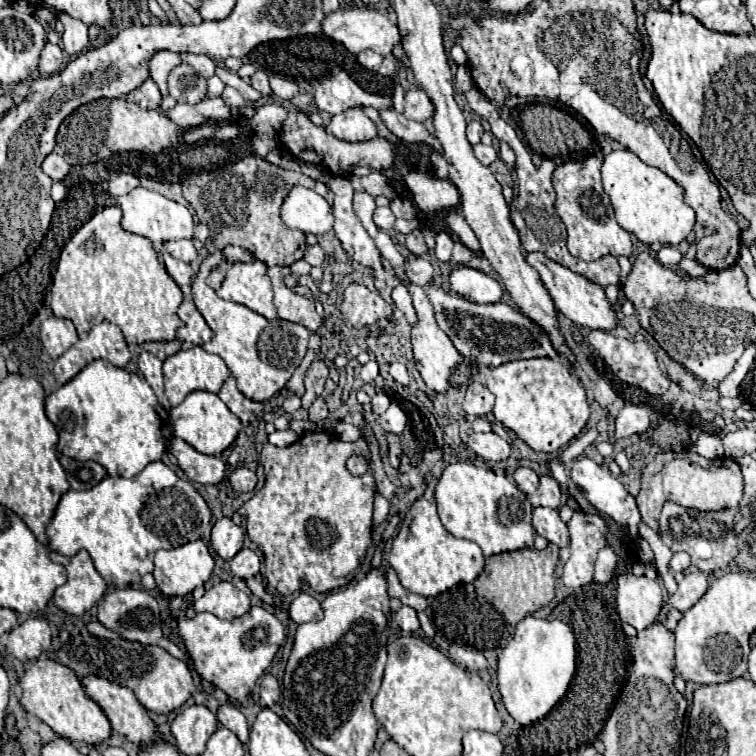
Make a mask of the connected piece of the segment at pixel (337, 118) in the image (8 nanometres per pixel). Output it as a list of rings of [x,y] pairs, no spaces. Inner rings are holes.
[[[356,107],[334,115],[330,119],[330,123],[326,125],[326,131],[330,135],[334,135],[336,139],[350,141],[350,143],[370,141],[370,139],[378,137],[376,125],[370,121],[370,117],[366,117],[366,113],[362,109],[356,109]]]

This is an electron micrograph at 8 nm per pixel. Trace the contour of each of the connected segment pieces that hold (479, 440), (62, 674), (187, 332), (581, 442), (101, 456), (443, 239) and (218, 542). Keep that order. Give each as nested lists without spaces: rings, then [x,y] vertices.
[[[472,433],[468,439],[468,447],[484,461],[500,463],[506,461],[512,453],[512,445],[496,433]]]
[[[40,657],[36,663],[32,663],[26,669],[24,677],[20,679],[20,687],[22,687],[20,703],[24,705],[24,709],[36,715],[38,719],[42,719],[46,725],[50,725],[52,731],[56,731],[60,737],[72,743],[78,741],[78,743],[90,743],[90,745],[98,745],[110,739],[112,727],[106,713],[100,709],[96,701],[92,701],[84,693],[84,687],[76,677],[76,673],[64,667],[62,663],[56,663],[48,657]]]
[[[184,299],[182,305],[178,307],[178,317],[184,321],[184,329],[180,329],[176,333],[176,337],[180,341],[190,341],[194,345],[204,345],[206,341],[212,339],[212,329],[208,327],[208,323],[204,321],[204,317],[200,315],[200,311],[196,309],[196,305],[192,303],[192,299]]]
[[[590,427],[590,429],[586,429],[584,433],[580,433],[564,451],[562,451],[562,461],[564,463],[570,463],[570,461],[574,461],[578,455],[582,455],[584,453],[584,449],[588,447],[588,445],[592,445],[594,443],[594,439],[598,437],[598,431],[596,431],[596,427]]]
[[[106,359],[88,363],[66,385],[46,395],[44,409],[60,437],[56,445],[58,453],[78,461],[92,459],[112,477],[134,477],[148,463],[160,461],[172,435],[170,415],[156,401],[146,379],[128,373]]]
[[[440,233],[438,237],[436,237],[436,257],[440,259],[440,261],[450,261],[450,257],[452,257],[452,247],[454,247],[454,241],[452,241],[452,237],[448,235],[448,233]]]
[[[222,517],[214,523],[210,543],[224,561],[230,561],[244,547],[244,531],[230,517]]]

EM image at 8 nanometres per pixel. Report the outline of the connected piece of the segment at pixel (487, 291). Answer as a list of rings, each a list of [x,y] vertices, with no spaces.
[[[460,265],[450,273],[450,289],[478,305],[498,303],[504,295],[504,289],[496,279],[492,279],[490,275],[478,269],[464,267],[464,265]]]

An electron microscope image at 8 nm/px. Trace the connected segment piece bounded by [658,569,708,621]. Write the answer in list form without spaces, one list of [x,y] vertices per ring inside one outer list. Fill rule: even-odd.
[[[694,569],[684,573],[684,577],[678,581],[678,591],[666,599],[666,605],[662,607],[662,613],[658,617],[658,621],[666,621],[666,613],[668,613],[668,605],[686,611],[690,609],[708,589],[708,581],[706,581],[706,573]]]

